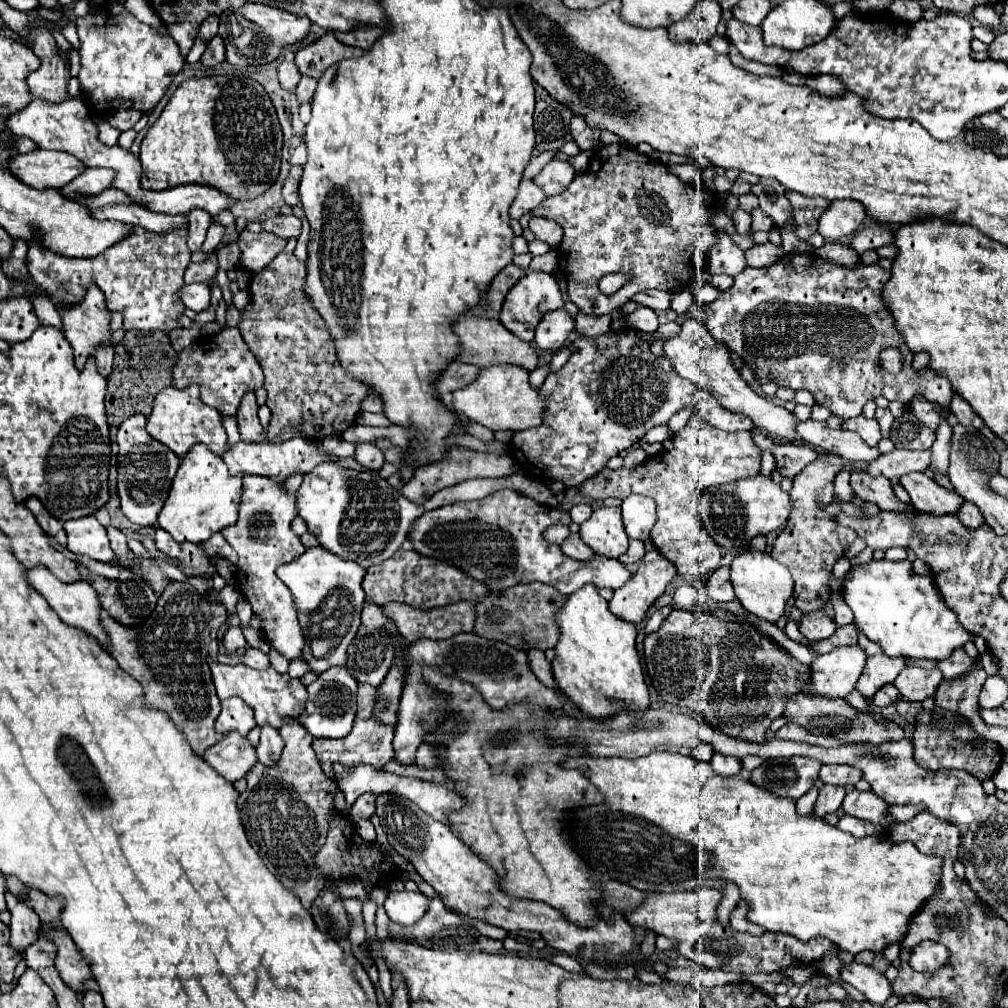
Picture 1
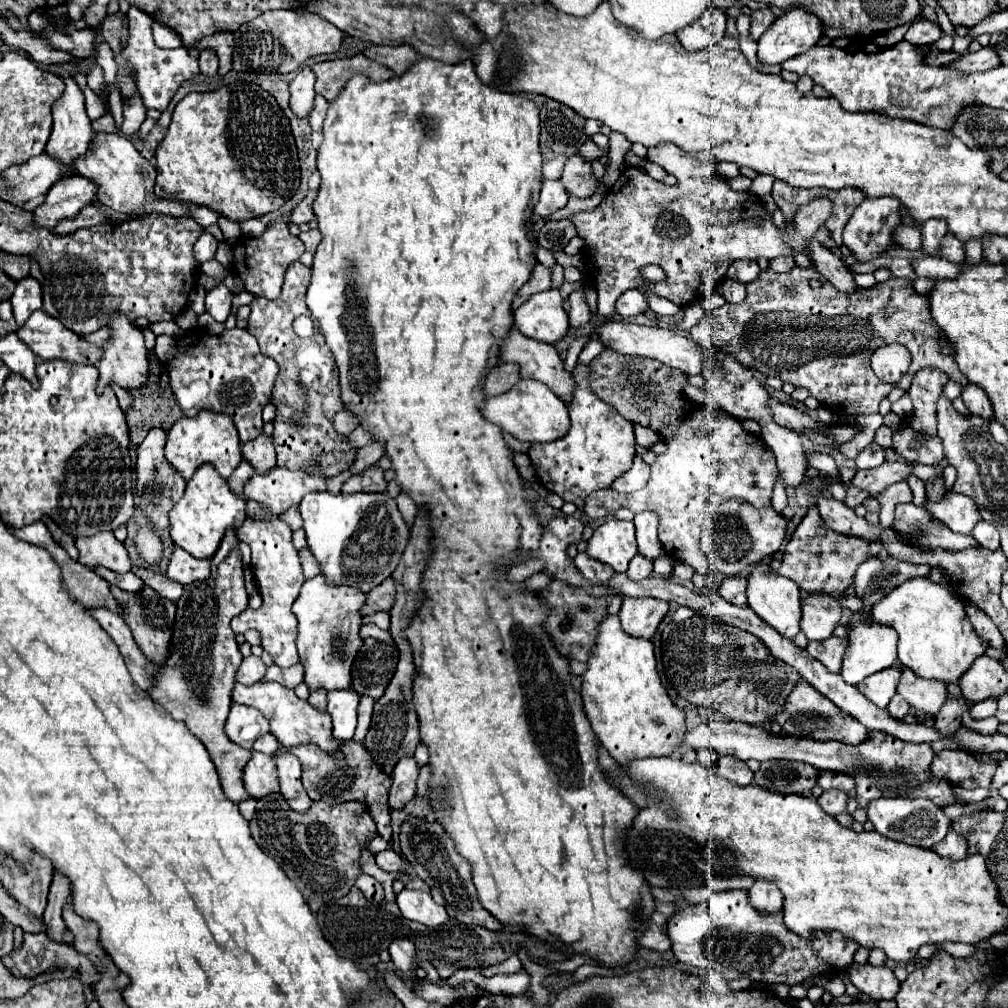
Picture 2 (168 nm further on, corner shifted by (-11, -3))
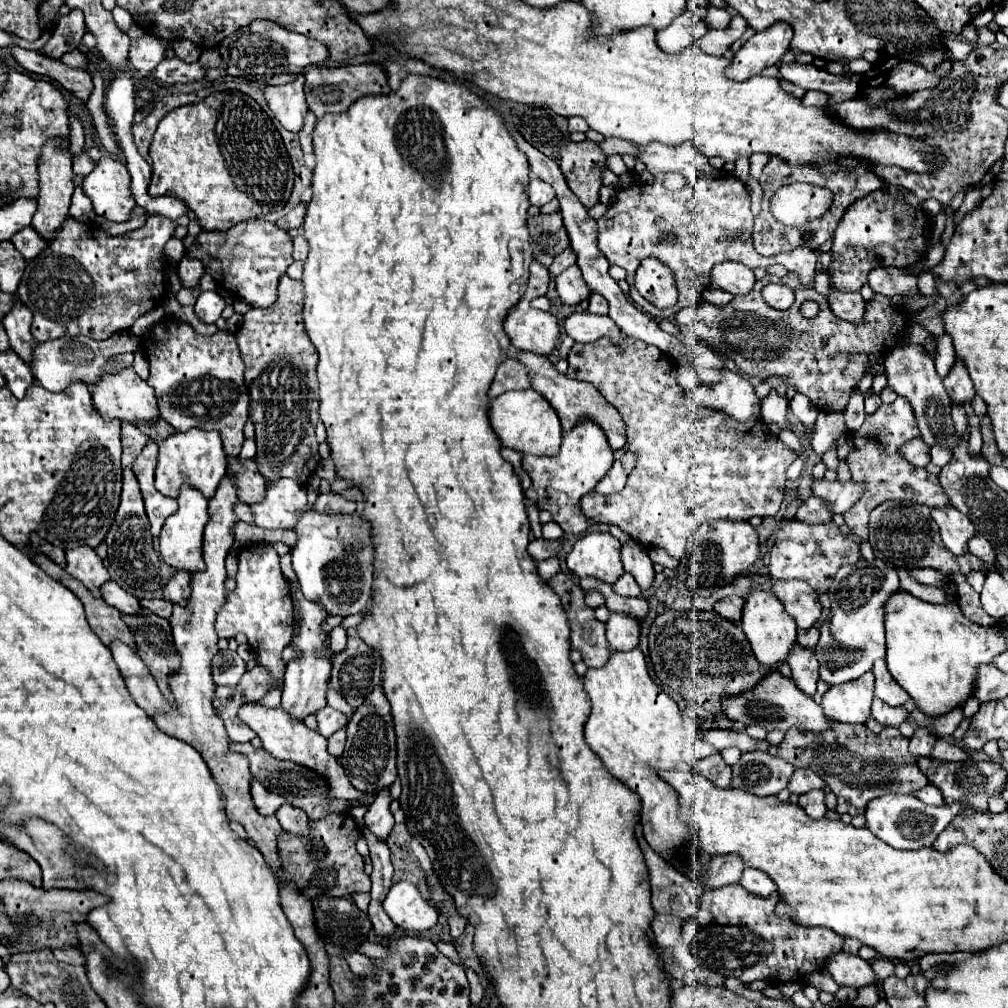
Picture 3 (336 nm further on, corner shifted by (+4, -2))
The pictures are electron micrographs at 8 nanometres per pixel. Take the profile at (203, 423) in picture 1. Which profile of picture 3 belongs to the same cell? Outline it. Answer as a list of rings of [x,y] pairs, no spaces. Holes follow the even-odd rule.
[[[190,429],[178,431],[162,441],[158,441],[158,465],[156,465],[156,489],[168,497],[176,497],[182,483],[188,483],[200,489],[206,497],[212,497],[218,483],[226,475],[228,455],[222,449],[222,441],[218,431],[204,431],[204,429]]]

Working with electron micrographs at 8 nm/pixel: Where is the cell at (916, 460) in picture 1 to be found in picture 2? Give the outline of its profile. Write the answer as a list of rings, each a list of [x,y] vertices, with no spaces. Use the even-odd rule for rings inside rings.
[[[883,462],[877,468],[856,472],[851,486],[865,490],[869,496],[877,496],[887,486],[905,480],[909,474],[911,474],[911,468],[907,464],[901,464],[901,462]]]

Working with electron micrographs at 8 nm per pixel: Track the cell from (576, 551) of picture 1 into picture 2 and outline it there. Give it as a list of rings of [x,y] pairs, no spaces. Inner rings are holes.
[[[585,552],[577,554],[575,558],[575,566],[579,568],[579,572],[591,580],[591,584],[607,584],[607,580],[611,580],[611,576],[615,576],[613,568],[609,568],[607,564],[601,564],[593,558],[589,558]]]

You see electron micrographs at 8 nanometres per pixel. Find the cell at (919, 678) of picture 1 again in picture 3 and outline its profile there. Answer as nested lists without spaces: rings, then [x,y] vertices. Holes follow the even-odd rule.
[[[878,659],[872,667],[876,677],[876,697],[886,701],[888,705],[904,705],[910,701],[910,695],[892,679],[892,675],[886,671],[886,661]]]

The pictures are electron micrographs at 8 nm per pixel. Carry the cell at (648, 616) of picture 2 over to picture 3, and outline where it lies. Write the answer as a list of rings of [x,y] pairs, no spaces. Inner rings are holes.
[[[612,613],[606,623],[606,639],[612,651],[630,651],[638,645],[640,619],[628,613]]]

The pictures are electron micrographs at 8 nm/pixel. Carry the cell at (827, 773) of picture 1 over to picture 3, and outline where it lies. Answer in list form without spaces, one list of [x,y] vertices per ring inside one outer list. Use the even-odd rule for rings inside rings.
[[[796,769],[790,783],[788,783],[788,789],[790,793],[806,793],[806,791],[812,791],[812,789],[826,789],[824,785],[824,779],[820,775],[816,775],[814,771],[808,771],[808,769]]]

